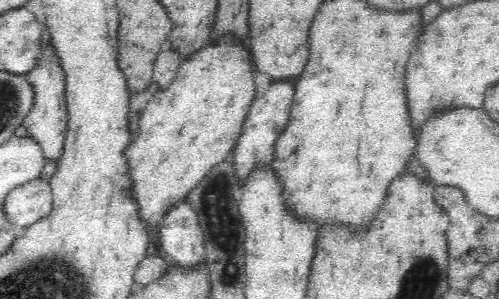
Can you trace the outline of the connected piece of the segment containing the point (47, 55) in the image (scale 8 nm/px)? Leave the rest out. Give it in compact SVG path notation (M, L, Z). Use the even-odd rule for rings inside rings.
M42 23L42 34L39 40L39 57L36 68L25 75L26 83L30 84L33 90L33 105L30 112L23 120L23 126L30 137L38 140L46 160L57 161L64 148L65 136L68 128L68 111L65 101L66 76L62 69L60 59L56 55L56 47L50 43L50 33Z

